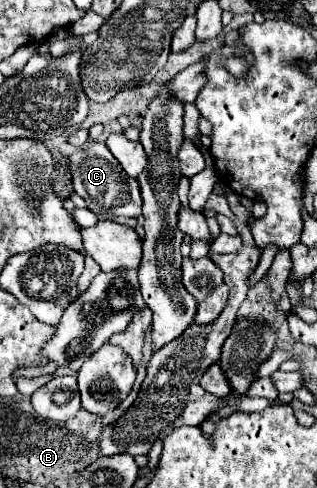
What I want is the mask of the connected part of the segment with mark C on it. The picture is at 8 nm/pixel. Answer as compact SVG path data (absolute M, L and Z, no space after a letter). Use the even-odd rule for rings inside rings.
M89 143L83 149L75 151L69 157L69 167L71 167L71 175L73 175L73 189L79 197L83 197L87 201L87 207L97 213L97 215L123 215L123 217L139 217L141 215L141 187L137 179L131 179L123 173L123 169L119 169L119 163L115 161L115 157L111 155L111 151L107 149L105 143Z

